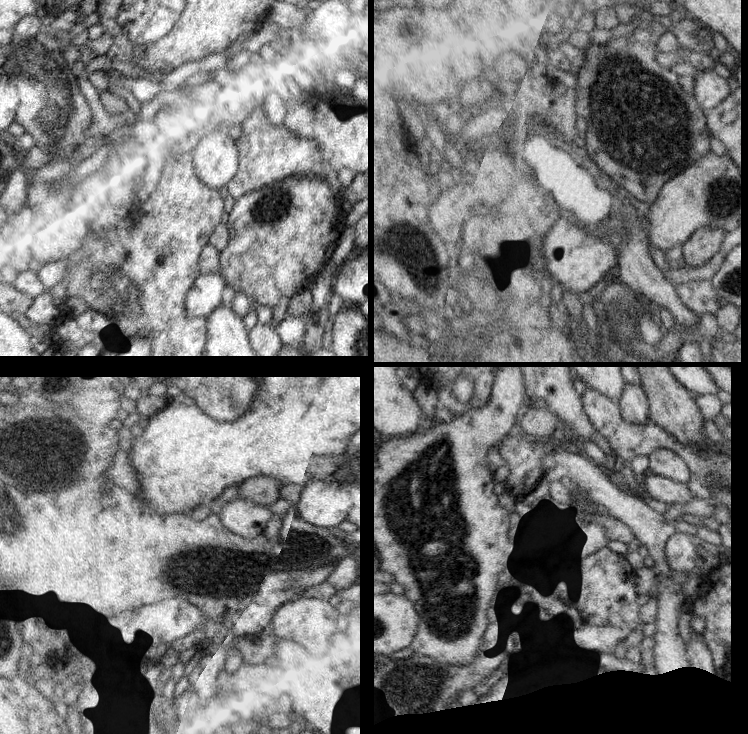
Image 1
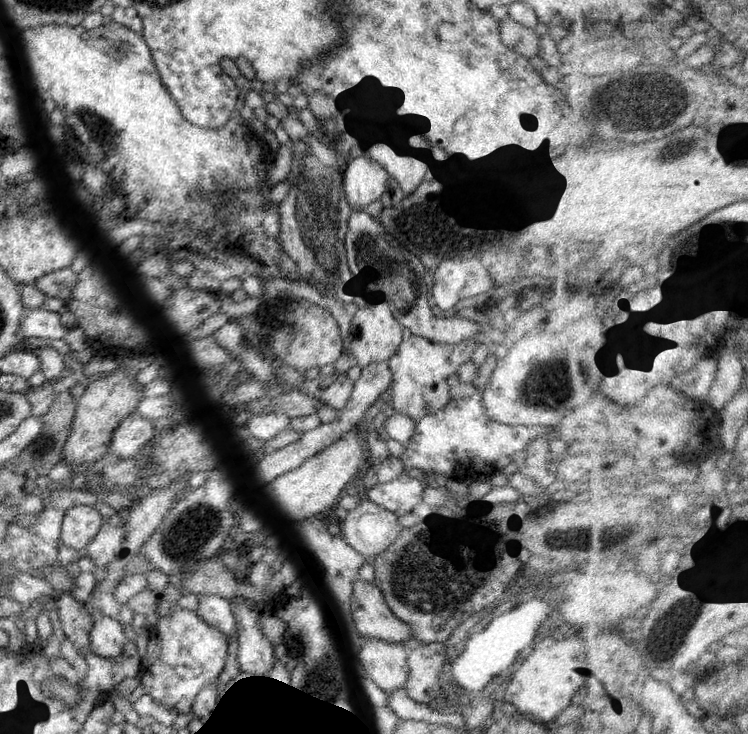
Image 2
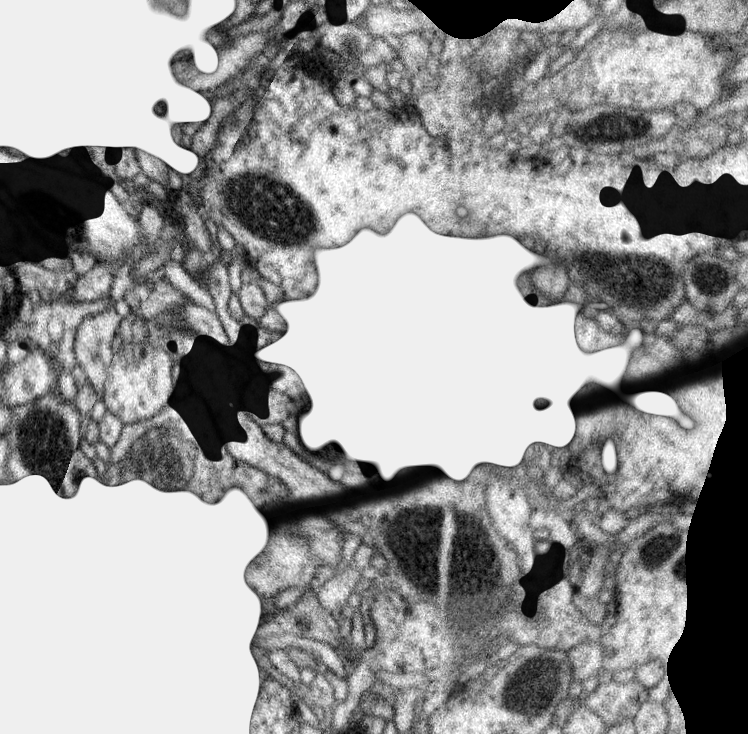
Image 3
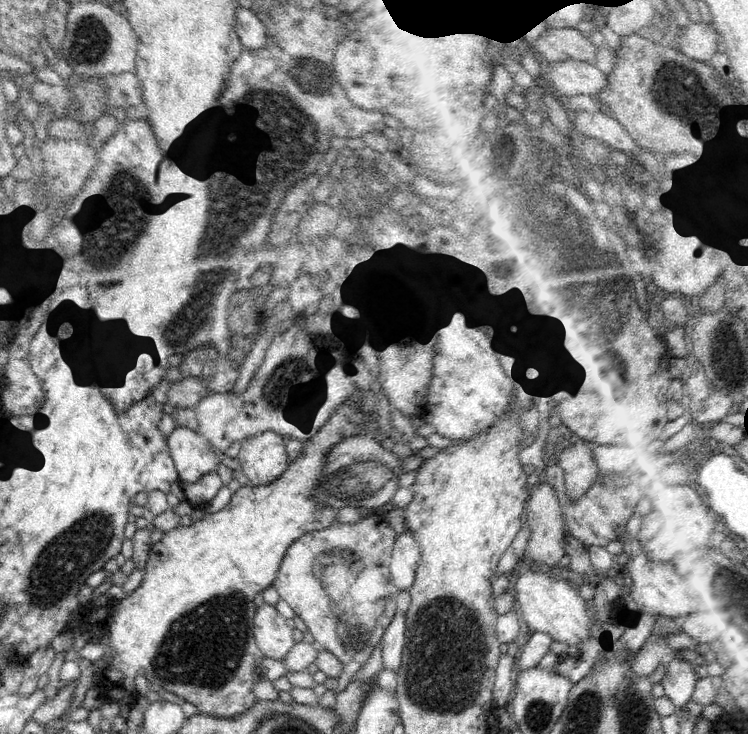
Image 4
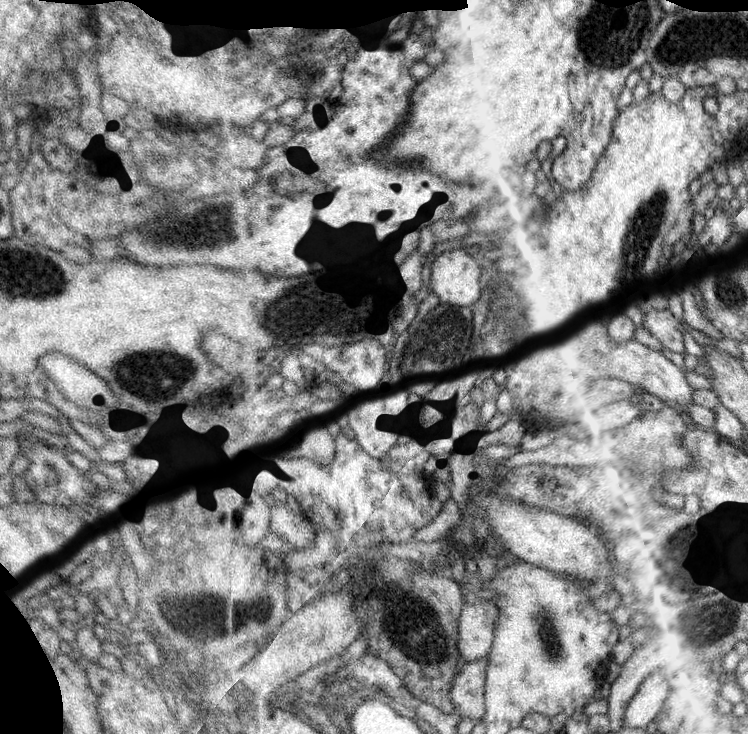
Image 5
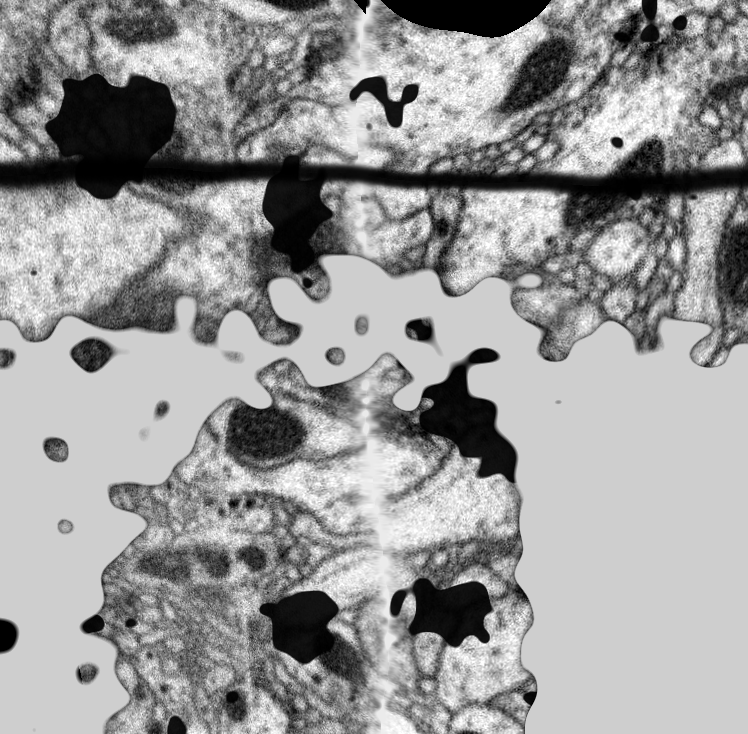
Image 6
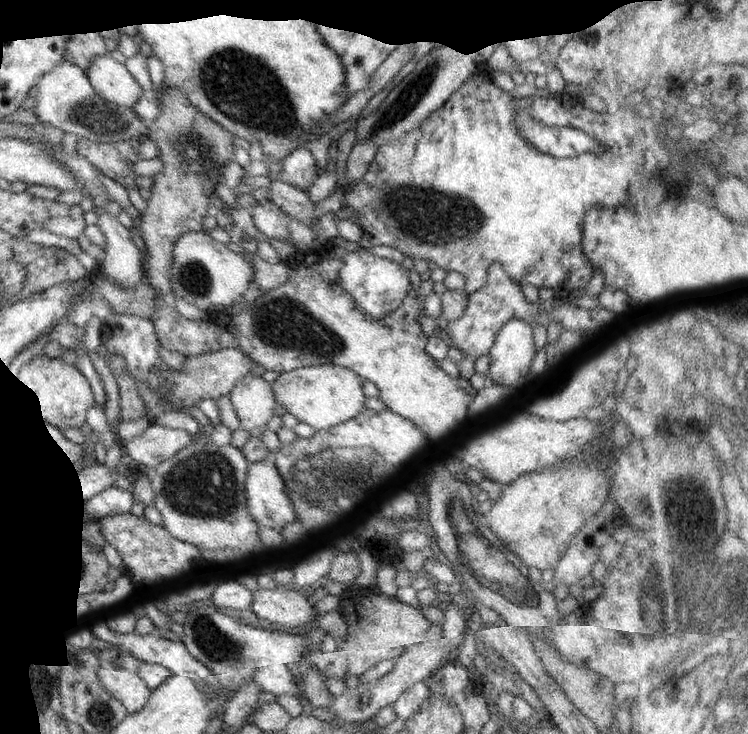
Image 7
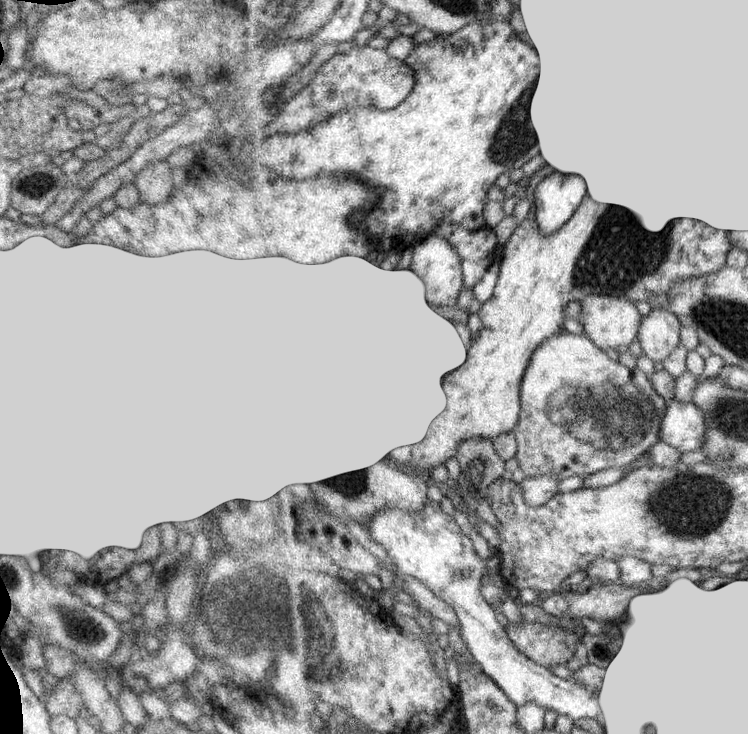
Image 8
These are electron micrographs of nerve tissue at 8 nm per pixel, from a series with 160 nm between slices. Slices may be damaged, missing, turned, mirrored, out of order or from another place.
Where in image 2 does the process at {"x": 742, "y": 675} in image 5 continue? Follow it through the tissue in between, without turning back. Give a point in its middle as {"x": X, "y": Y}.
{"x": 106, "y": 638}

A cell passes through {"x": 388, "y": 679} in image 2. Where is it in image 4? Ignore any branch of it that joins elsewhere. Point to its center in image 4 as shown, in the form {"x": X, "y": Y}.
{"x": 579, "y": 474}

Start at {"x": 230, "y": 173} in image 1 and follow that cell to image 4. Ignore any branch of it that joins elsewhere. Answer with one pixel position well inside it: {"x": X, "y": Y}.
{"x": 274, "y": 634}

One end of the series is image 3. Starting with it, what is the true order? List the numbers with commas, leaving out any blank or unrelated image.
3, 7, 8, 4, 6, 5, 2, 1

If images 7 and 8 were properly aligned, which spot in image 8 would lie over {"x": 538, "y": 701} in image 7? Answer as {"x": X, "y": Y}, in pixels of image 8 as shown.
{"x": 405, "y": 710}

